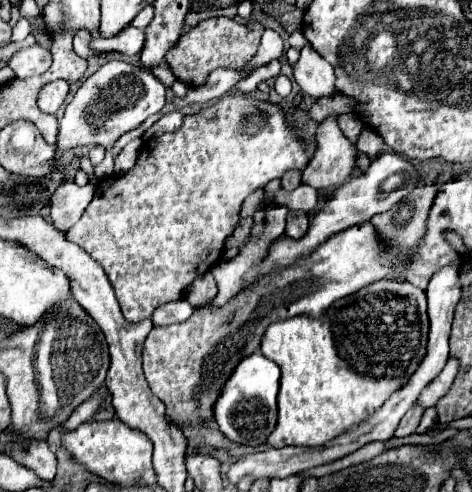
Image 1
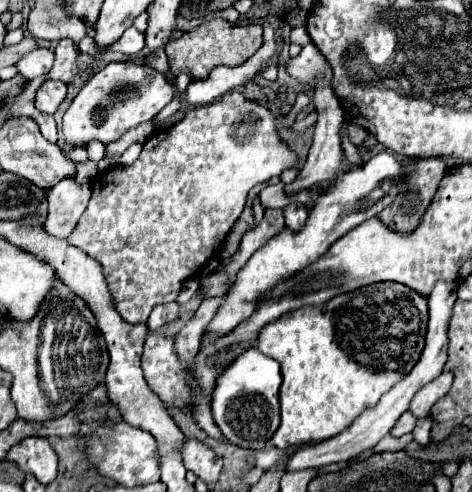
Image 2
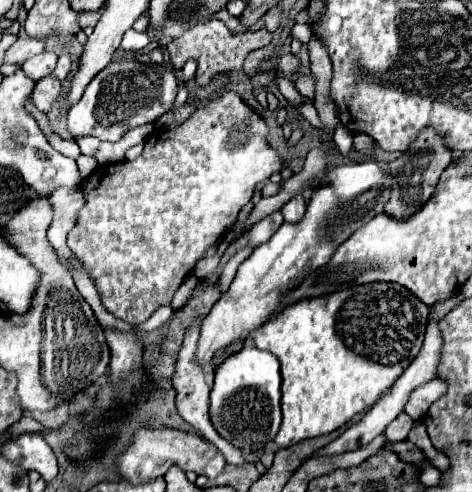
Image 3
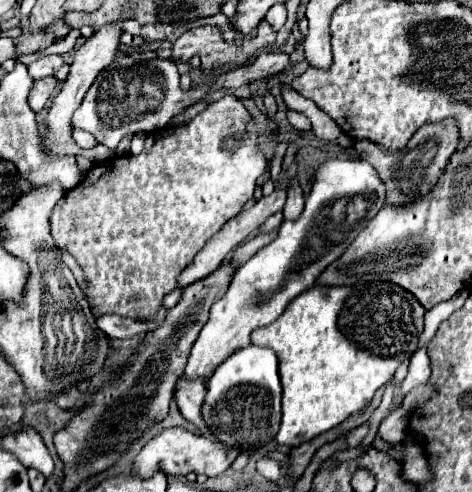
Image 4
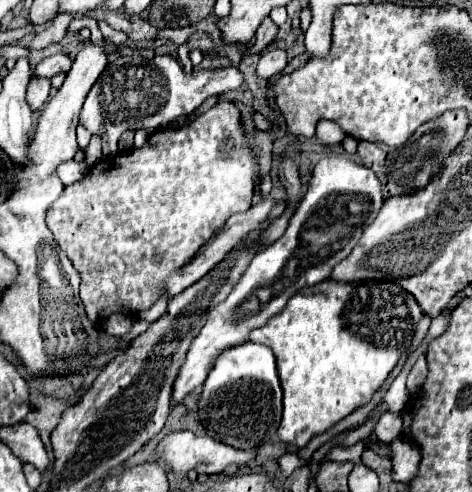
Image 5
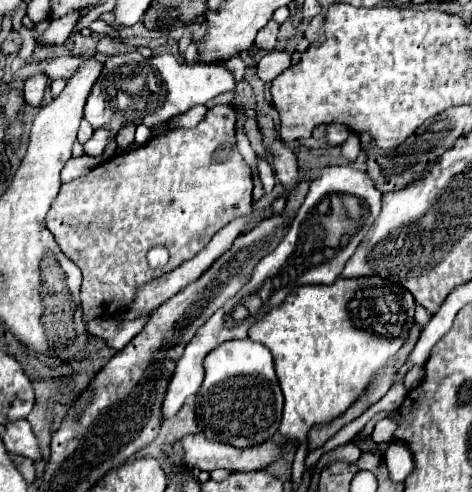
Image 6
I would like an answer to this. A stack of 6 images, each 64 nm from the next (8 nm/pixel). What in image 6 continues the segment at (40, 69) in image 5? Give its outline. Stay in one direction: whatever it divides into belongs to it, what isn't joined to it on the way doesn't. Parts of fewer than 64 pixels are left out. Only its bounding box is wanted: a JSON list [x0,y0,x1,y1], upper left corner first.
[44,56,86,80]

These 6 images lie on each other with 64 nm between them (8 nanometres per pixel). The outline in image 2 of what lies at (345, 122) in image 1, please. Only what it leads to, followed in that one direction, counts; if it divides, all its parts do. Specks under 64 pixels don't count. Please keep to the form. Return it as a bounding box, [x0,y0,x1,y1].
[346,124,368,146]

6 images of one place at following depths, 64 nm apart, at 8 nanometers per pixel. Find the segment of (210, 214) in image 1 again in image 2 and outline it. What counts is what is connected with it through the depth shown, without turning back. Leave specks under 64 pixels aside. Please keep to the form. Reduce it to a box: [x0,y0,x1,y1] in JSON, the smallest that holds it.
[68,90,298,324]

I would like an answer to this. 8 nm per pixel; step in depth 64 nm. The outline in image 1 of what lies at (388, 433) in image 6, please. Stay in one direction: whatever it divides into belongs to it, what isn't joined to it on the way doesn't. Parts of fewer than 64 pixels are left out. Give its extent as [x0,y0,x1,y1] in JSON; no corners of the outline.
[396,406,424,438]

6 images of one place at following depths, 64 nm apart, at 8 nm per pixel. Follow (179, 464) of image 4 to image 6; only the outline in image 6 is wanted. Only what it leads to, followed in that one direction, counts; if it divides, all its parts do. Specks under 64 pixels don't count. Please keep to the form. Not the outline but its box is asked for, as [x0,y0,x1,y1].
[182,434,282,472]

